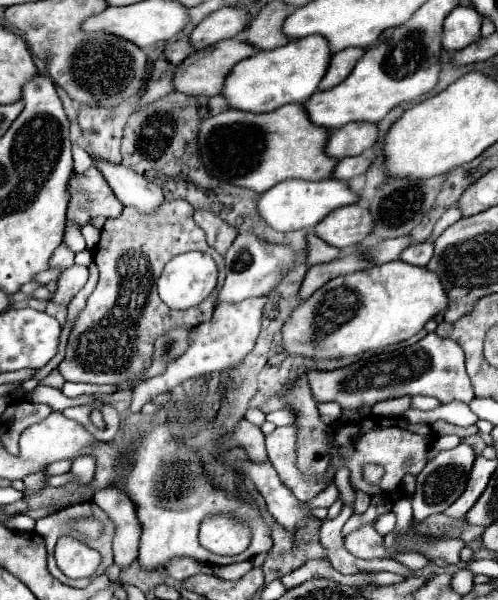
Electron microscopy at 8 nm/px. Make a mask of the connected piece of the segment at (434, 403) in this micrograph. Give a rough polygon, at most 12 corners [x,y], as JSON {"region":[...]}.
{"region":[[412,397],[412,407],[430,411],[442,403],[434,397]]}

